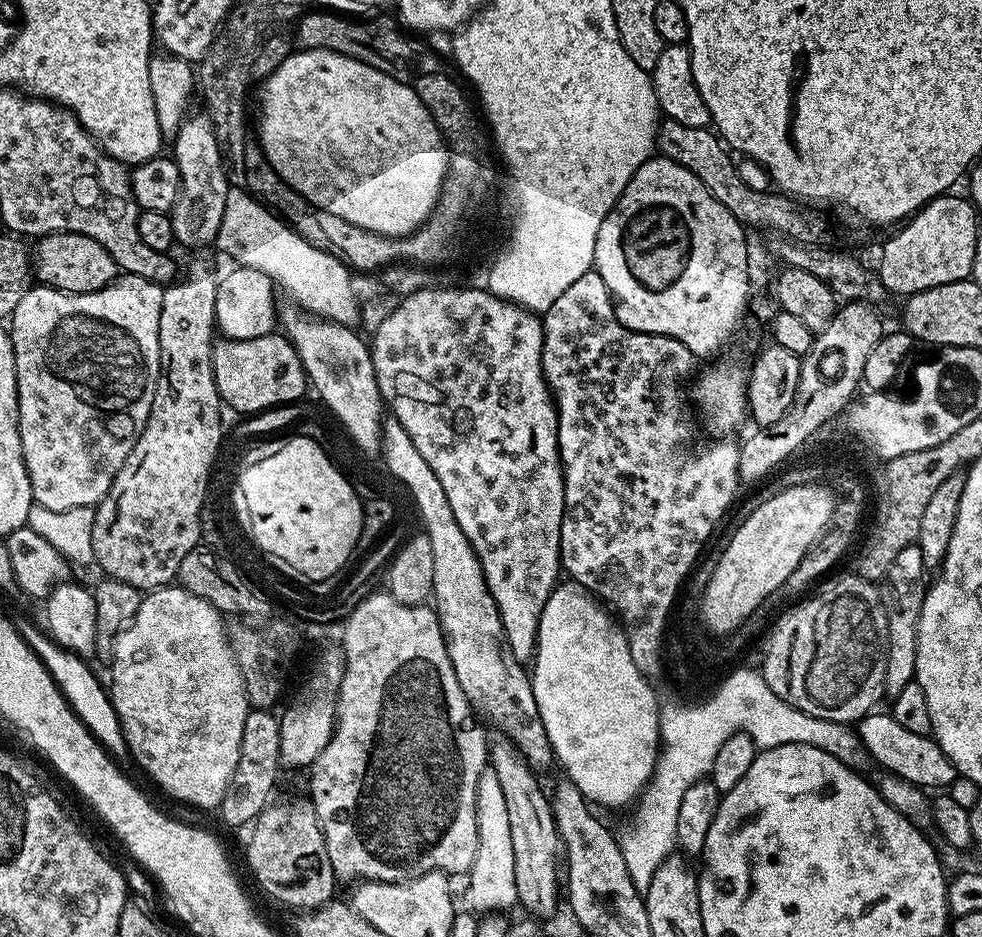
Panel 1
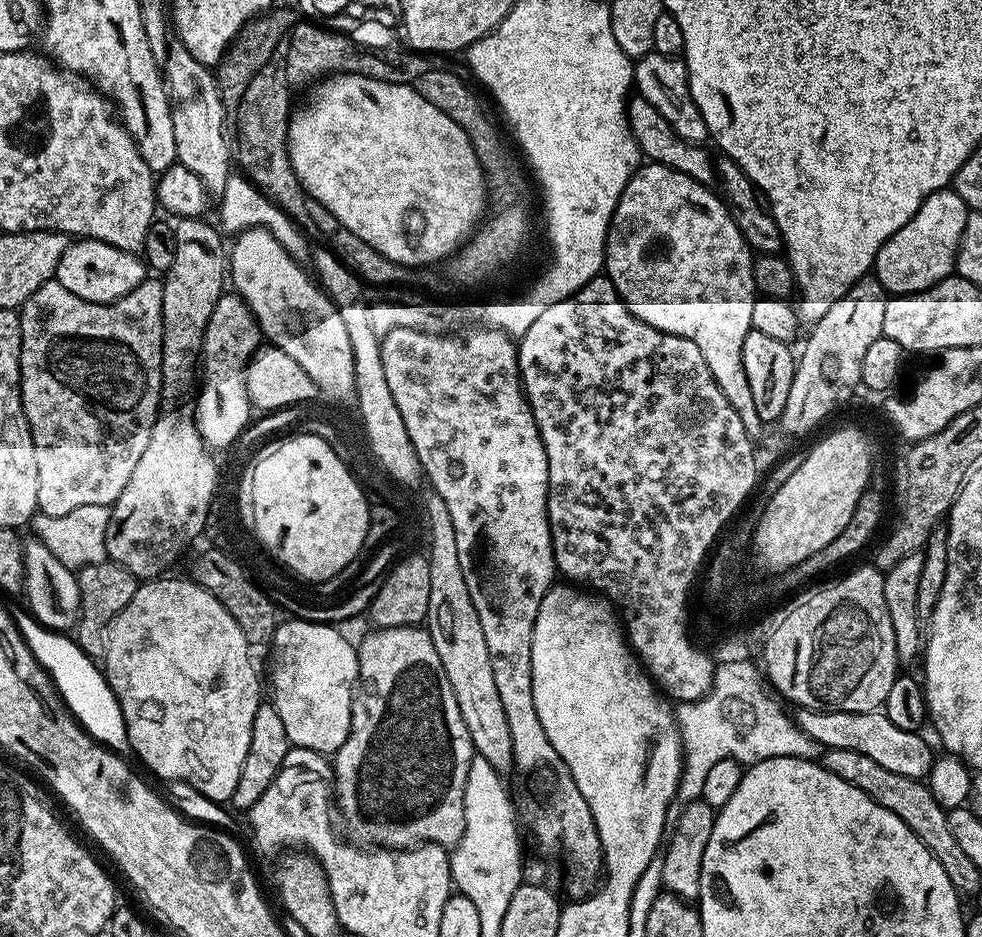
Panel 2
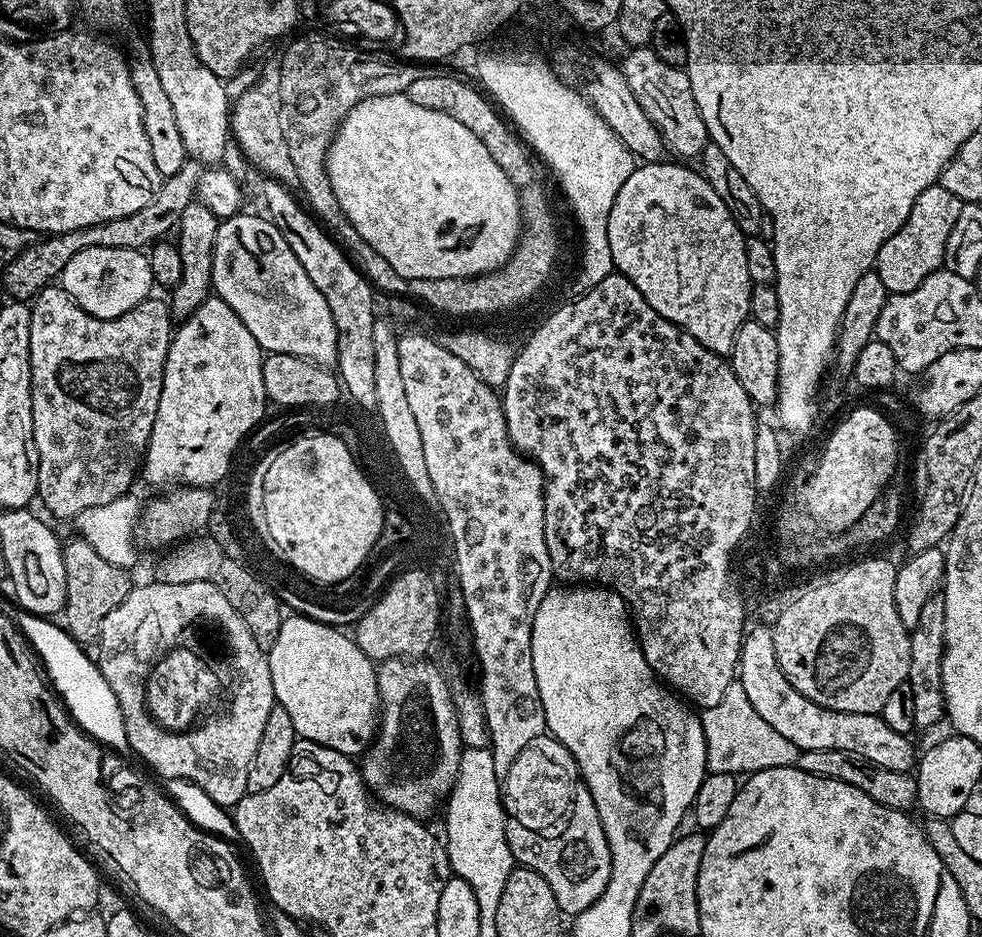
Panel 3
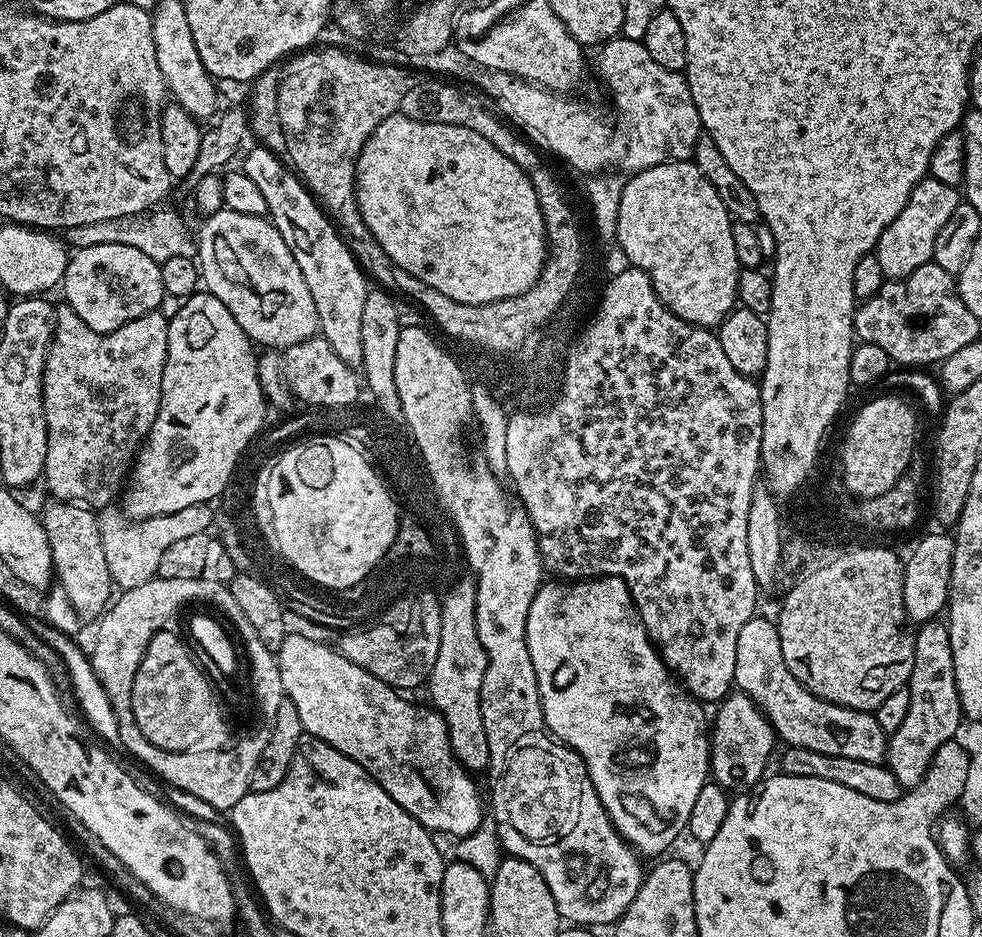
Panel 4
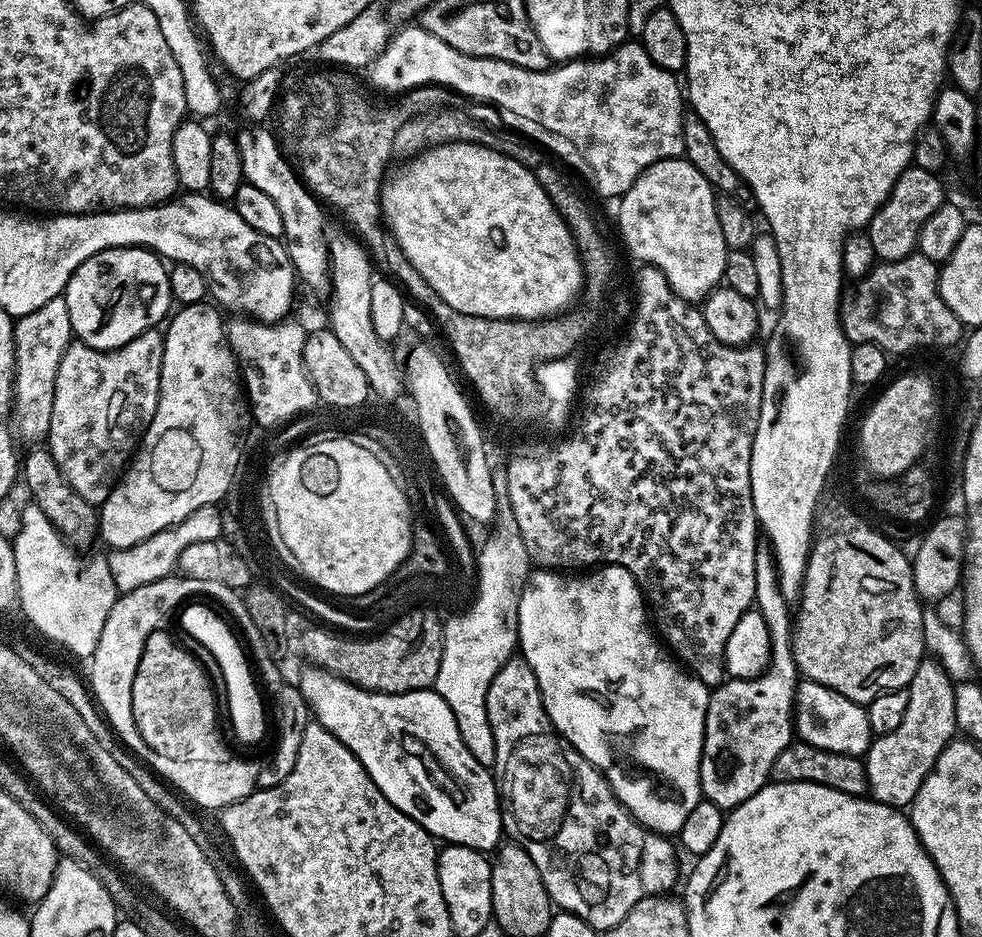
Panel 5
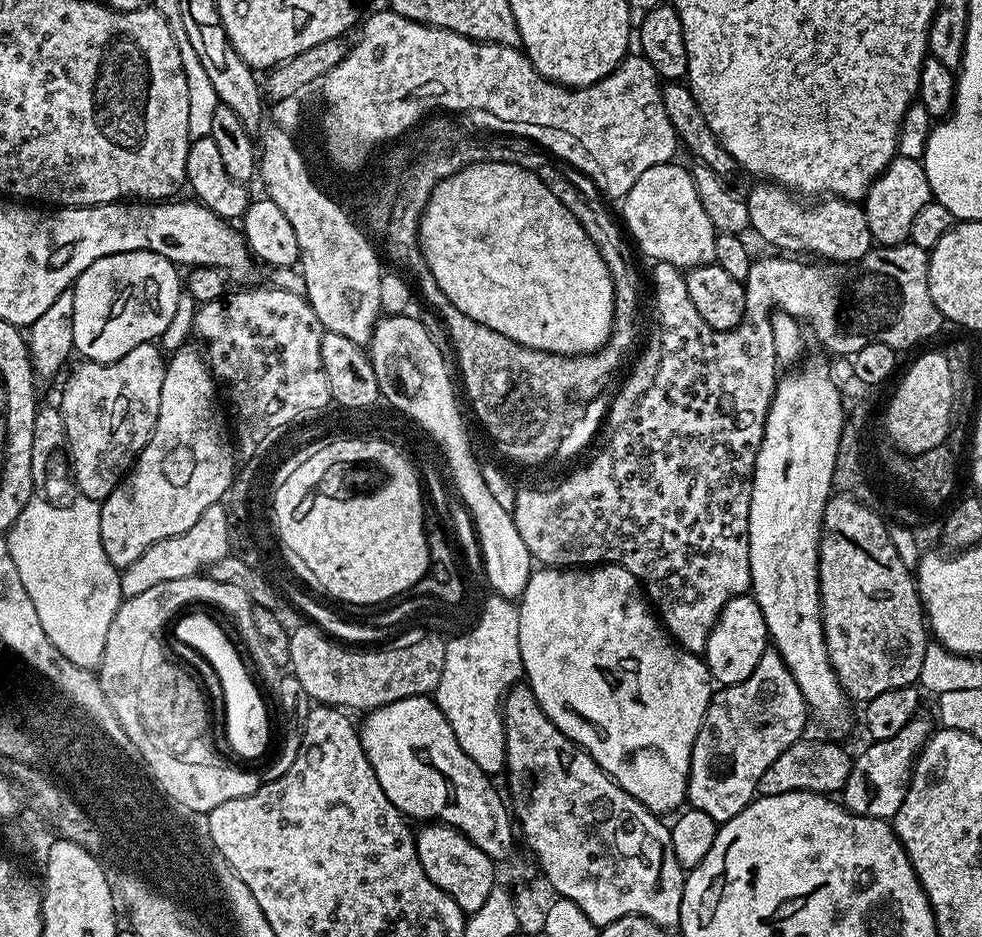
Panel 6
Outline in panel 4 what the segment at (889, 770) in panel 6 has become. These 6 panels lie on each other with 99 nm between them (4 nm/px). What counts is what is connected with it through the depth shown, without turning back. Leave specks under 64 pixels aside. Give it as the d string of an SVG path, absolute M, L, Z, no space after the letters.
M943 619L927 620L914 632L914 666L906 687L910 690L910 710L902 726L888 736L886 767L898 778L901 789L918 786L932 764L938 746L953 739L962 719L958 686L954 678L954 654L950 650L948 625Z

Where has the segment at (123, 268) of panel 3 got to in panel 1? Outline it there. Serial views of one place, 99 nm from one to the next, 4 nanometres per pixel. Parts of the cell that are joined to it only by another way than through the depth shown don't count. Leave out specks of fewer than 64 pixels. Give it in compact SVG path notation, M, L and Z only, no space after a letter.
M52 232L35 241L34 276L41 285L63 292L93 292L117 279L118 269L114 258L94 238L73 232Z

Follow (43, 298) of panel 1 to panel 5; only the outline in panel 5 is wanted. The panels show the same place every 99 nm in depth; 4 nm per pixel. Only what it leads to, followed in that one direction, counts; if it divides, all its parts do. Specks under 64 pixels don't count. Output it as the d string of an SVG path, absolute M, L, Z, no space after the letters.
M153 330L109 352L73 342L62 354L62 362L58 362L54 414L50 414L46 447L68 485L88 504L99 506L106 502L154 418L163 353L163 335Z

